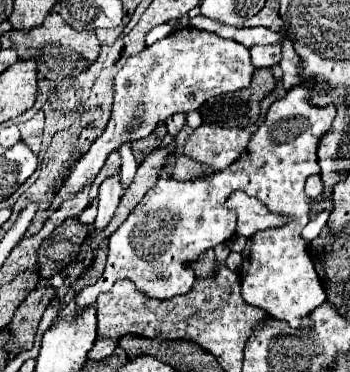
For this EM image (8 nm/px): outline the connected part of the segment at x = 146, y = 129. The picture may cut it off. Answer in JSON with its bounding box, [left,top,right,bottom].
[51,28,255,212]

